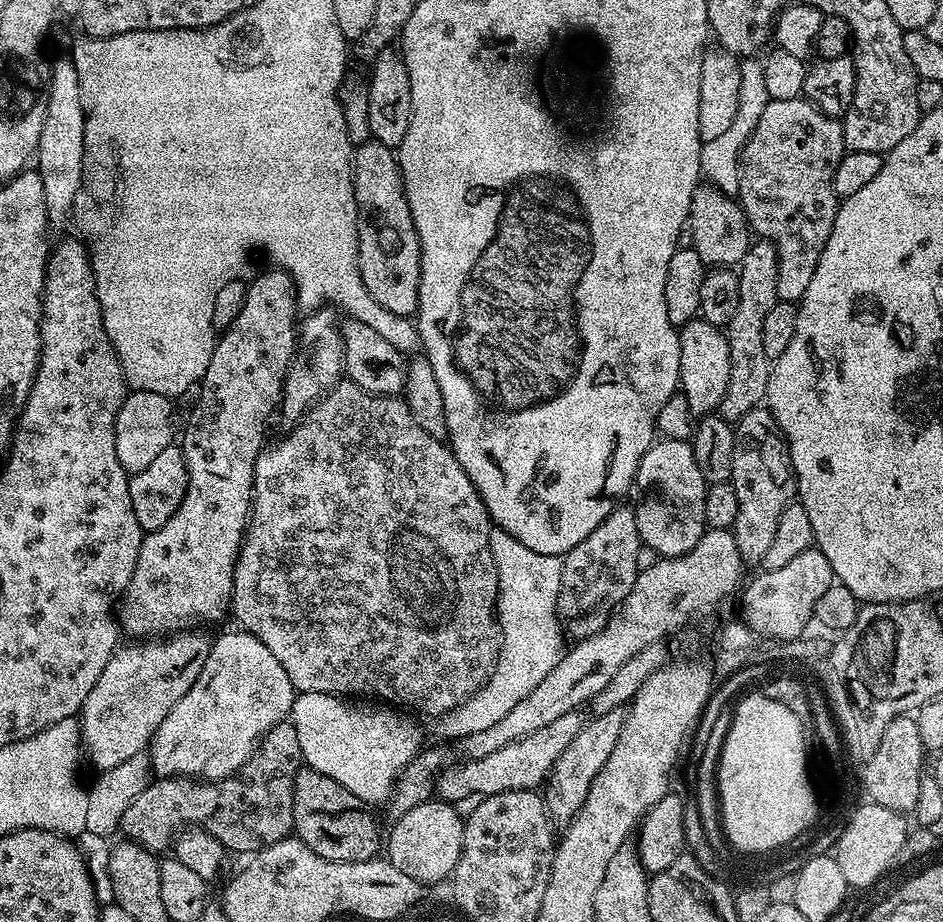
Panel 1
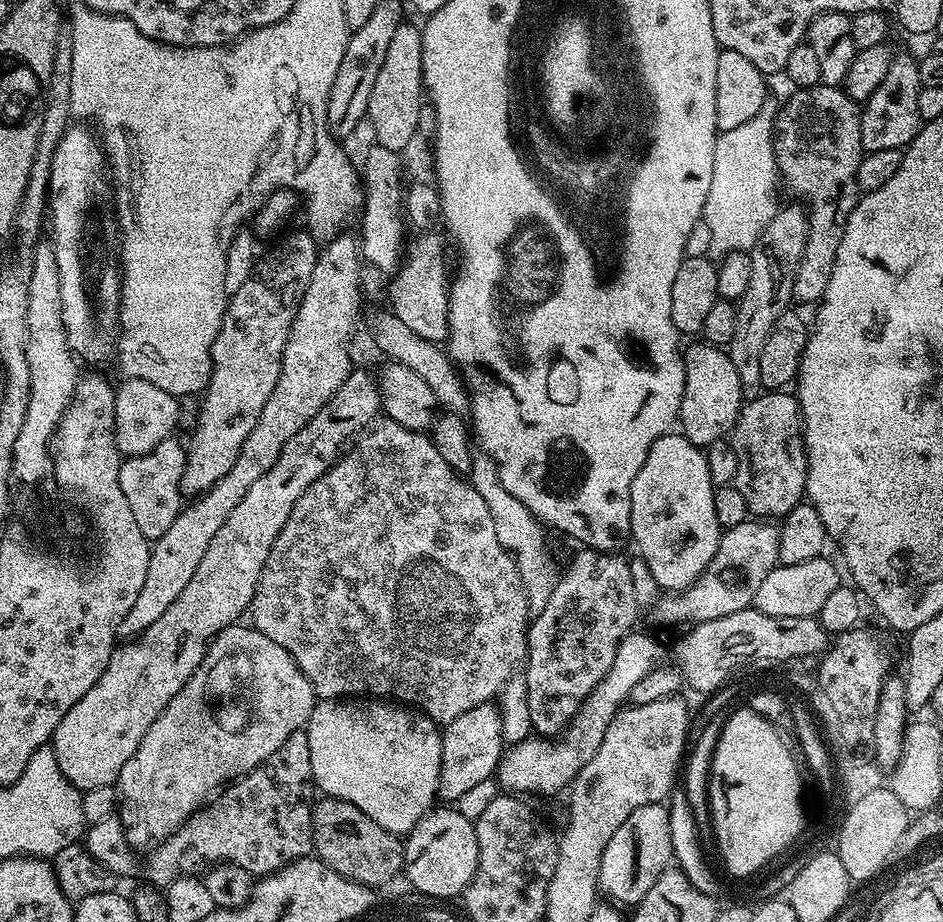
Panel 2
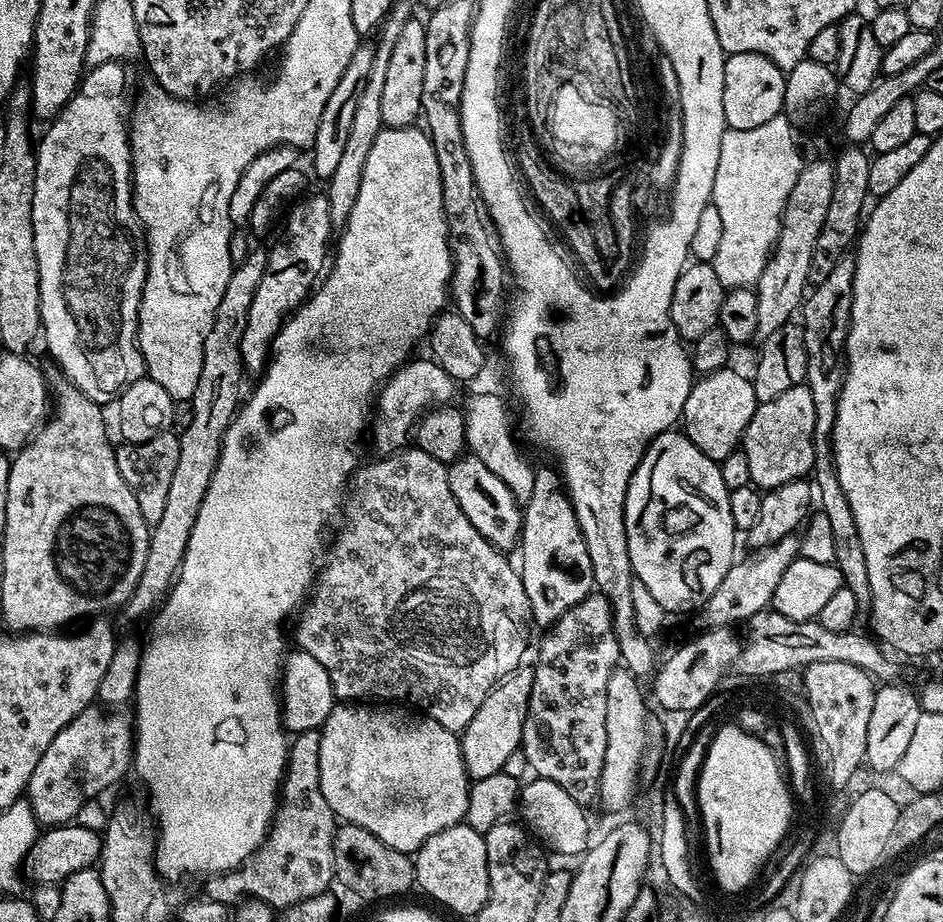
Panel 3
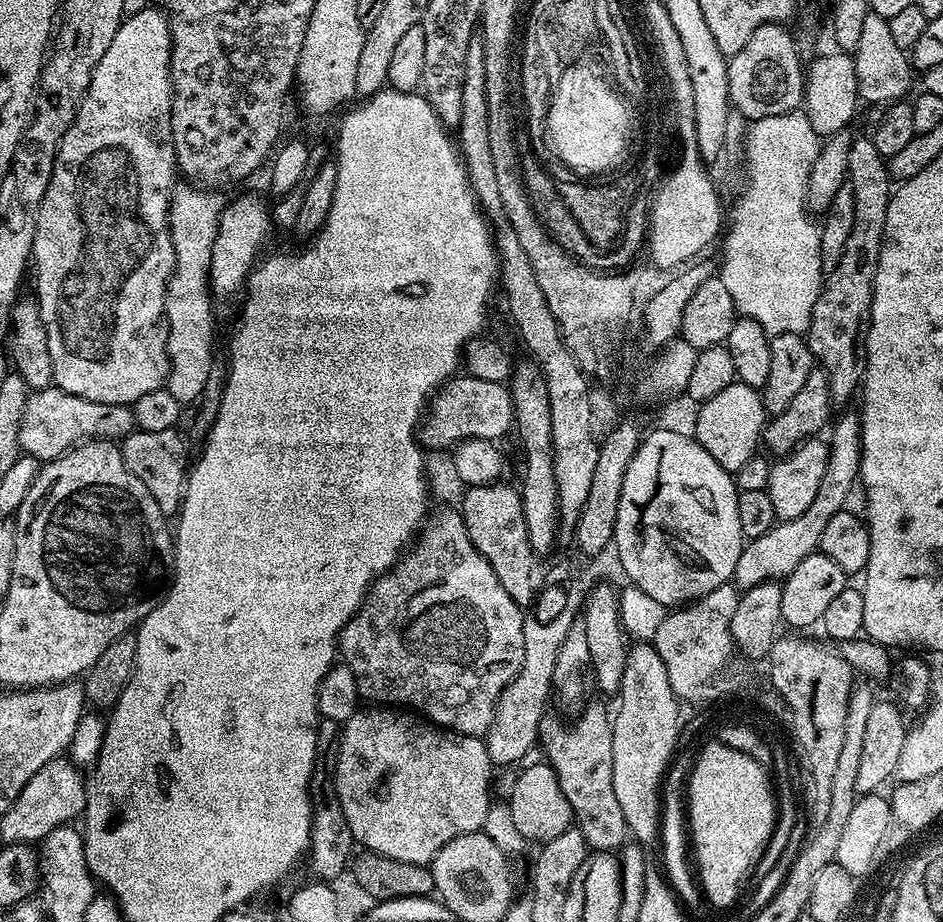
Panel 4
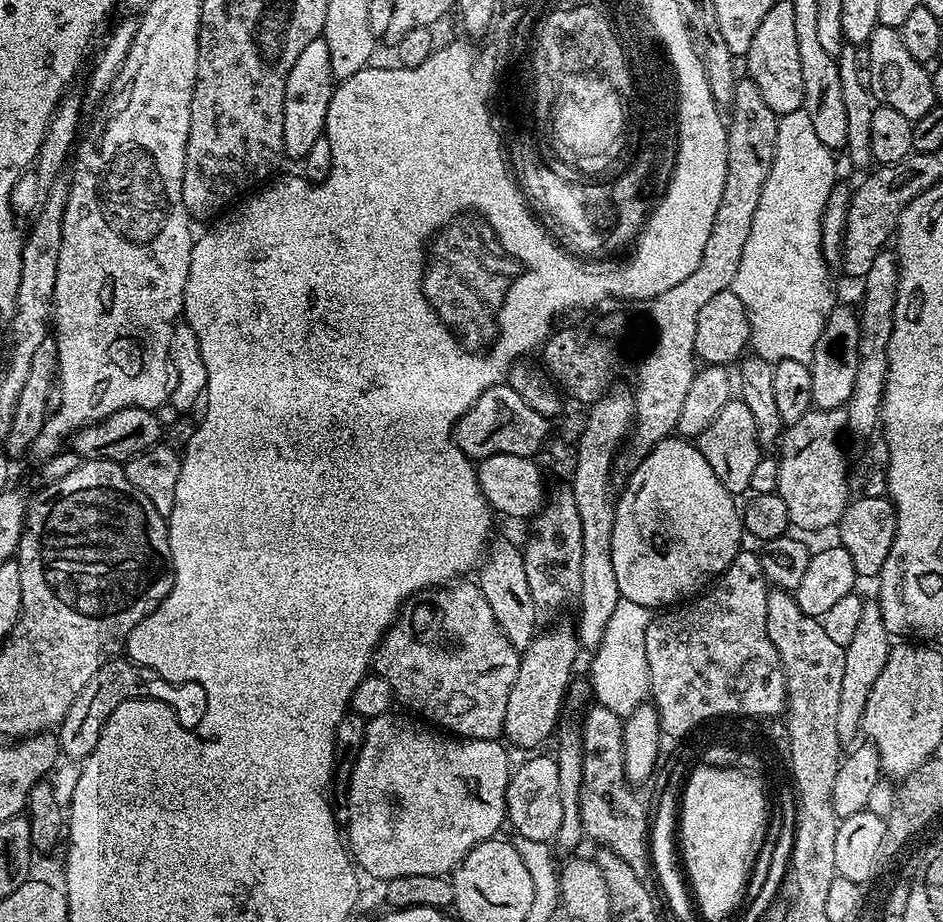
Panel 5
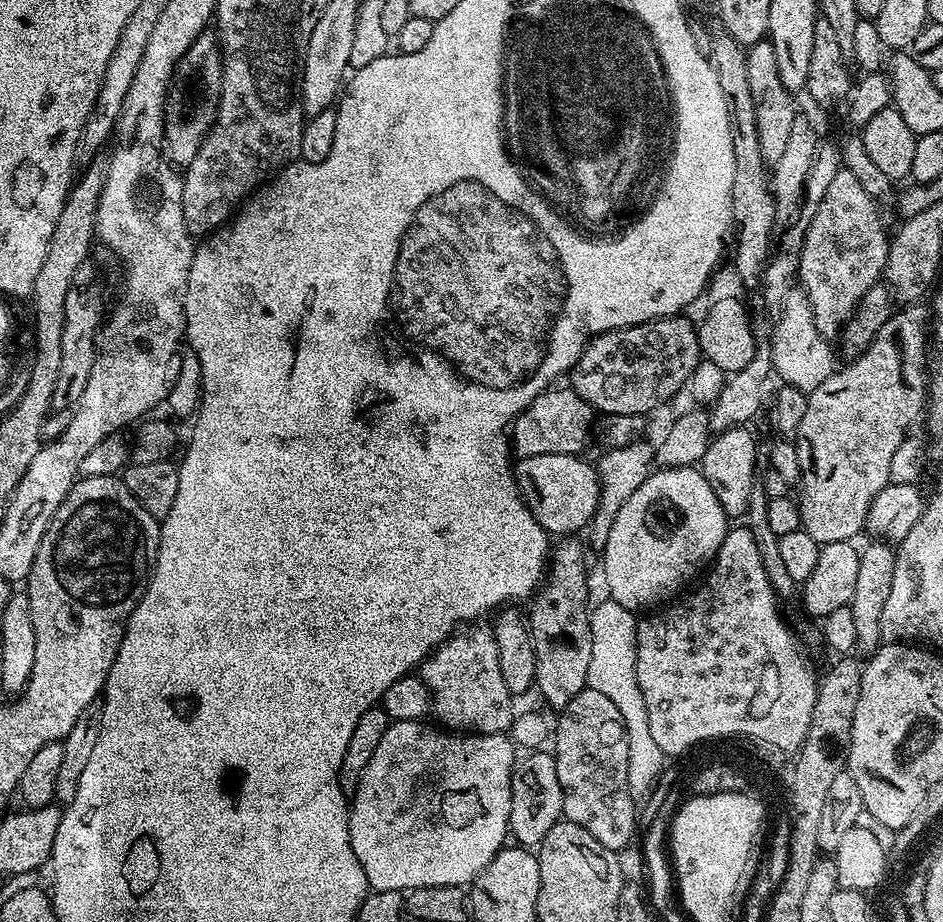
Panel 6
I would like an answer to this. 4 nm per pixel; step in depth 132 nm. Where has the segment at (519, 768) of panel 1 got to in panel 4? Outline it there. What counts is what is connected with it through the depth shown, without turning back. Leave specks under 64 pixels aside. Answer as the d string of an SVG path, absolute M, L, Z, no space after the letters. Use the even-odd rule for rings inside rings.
M844 410L840 417L831 423L832 434L827 437L828 465L826 474L822 474L822 482L818 485L818 494L814 494L814 502L806 506L805 512L798 518L790 518L777 522L766 534L745 543L742 554L738 558L734 584L737 589L747 590L764 583L766 580L783 581L789 576L810 553L820 547L822 530L834 514L845 511L848 495L852 487L857 487L860 479L860 463L862 462L862 442L860 441L860 414L856 410Z

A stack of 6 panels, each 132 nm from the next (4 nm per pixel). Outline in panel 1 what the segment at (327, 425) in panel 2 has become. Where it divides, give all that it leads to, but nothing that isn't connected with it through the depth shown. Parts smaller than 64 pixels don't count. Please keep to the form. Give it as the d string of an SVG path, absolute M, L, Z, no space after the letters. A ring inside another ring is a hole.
M181 630L173 632L163 638L144 638L139 642L128 642L128 645L117 647L116 653L110 658L110 662L106 662L106 670L102 670L102 674L98 677L98 682L94 682L94 690L90 690L90 694L86 694L86 702L80 708L78 719L80 721L80 743L83 751L92 759L92 764L96 770L104 772L110 770L111 767L118 766L120 762L125 762L132 756L143 753L152 741L152 736L158 730L158 726L162 726L162 718L166 718L166 714L170 714L170 710L174 710L174 702L178 702L178 698L182 698L182 694L186 694L186 690L190 690L190 686L194 686L194 678L198 678L198 674L202 674L202 666L206 666L206 658L208 652L212 649L212 640L204 632L196 632L200 630Z

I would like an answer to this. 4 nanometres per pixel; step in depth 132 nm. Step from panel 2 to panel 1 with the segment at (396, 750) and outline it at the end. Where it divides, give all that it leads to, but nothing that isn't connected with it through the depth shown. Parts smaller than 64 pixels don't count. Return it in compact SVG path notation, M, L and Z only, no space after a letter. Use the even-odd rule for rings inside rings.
M321 692L299 693L290 713L290 723L298 730L303 763L346 786L350 794L369 806L391 797L400 773L421 752L425 741L419 722L415 715L396 706Z

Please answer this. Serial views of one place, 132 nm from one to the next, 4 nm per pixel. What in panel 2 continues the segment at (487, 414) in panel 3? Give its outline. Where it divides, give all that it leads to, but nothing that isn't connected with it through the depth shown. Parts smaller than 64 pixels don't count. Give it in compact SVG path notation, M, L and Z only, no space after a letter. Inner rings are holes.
M391 310L385 311L385 316L376 324L376 344L388 355L385 357L389 361L414 370L418 378L423 378L426 386L434 390L434 398L441 409L461 414L469 411L468 390L464 387L463 380L460 379L456 365L452 363L447 351L441 345L430 342L426 338L418 338L414 330L409 330L403 322L398 322L398 318ZM487 452L475 453L470 482L474 490L482 494L490 510L490 518L494 518L494 531L498 533L498 542L502 542L502 546L516 562L516 569L520 571L520 580L524 583L524 592L528 595L529 609L539 614L542 606L546 606L558 579L558 568L552 565L552 560L548 557L548 548L544 545L545 529L536 519L536 515L526 506L522 506L522 502L518 502L518 498L514 498L514 494L510 494L506 486L502 486L496 463L488 457Z

